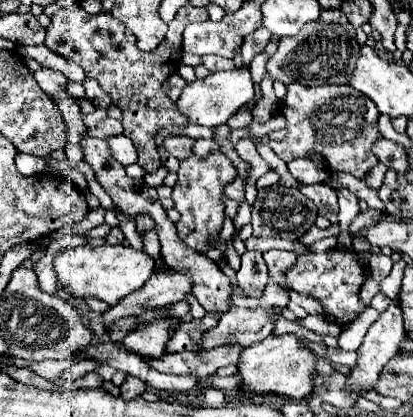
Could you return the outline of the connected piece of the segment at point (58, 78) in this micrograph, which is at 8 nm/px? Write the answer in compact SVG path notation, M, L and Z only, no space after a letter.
M41 68L41 70L35 72L35 80L41 86L41 90L45 94L49 94L53 100L59 100L59 98L67 96L67 92L65 92L67 78L61 72L55 72L55 70L49 70L49 68Z

